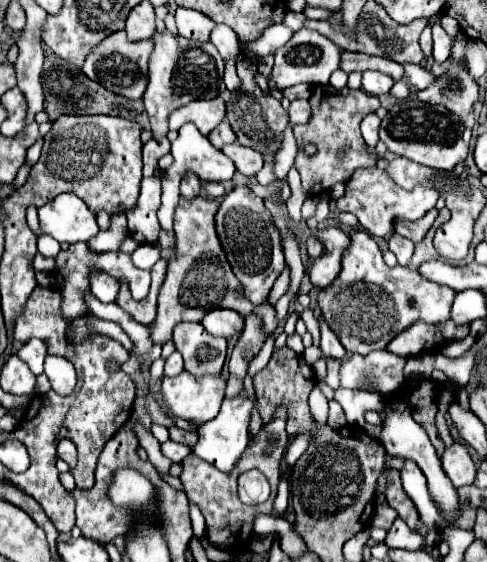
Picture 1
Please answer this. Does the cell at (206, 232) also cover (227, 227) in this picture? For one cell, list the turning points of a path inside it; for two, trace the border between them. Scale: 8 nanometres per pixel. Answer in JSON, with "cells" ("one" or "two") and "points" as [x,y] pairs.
{"cells":"two","points":[[220,199],[221,205],[215,216],[215,226],[220,243],[226,252],[226,257],[232,266],[234,275],[244,286],[246,297],[253,303]]}

